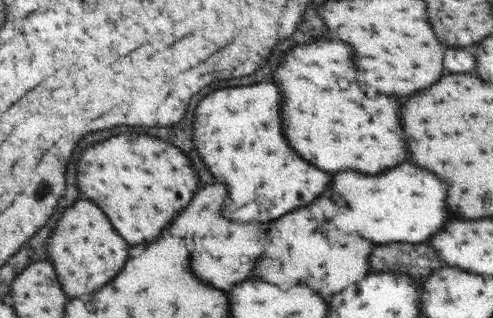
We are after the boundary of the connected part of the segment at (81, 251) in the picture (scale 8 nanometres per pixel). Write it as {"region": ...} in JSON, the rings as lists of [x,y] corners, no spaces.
{"region":[[[77,202],[73,208],[63,212],[57,222],[53,236],[49,238],[49,260],[55,264],[57,276],[65,294],[81,296],[91,294],[103,284],[111,282],[129,258],[129,244],[117,234],[109,218],[93,202]]]}

